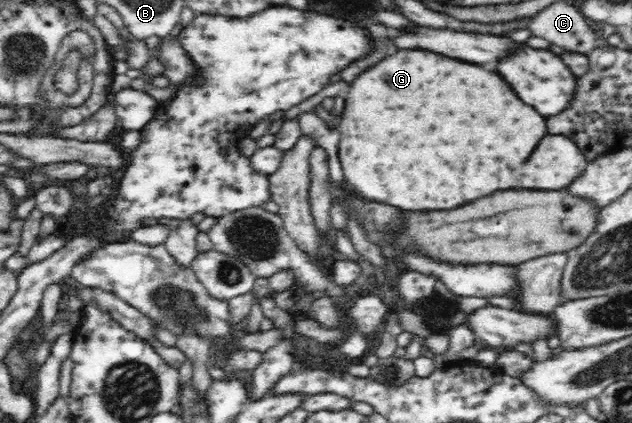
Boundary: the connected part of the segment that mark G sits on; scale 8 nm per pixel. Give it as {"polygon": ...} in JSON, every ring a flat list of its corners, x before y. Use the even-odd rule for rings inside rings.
{"polygon":[[398,51,358,75,350,85,338,131,342,135,338,153,345,180,350,188,354,187,352,191,364,200,394,205,406,211,454,209,502,189,498,187,498,173,508,171,502,167,506,149,526,149,528,165,520,169,518,185,526,189,564,189,586,169,588,163,582,150,568,137,546,135,544,117,534,107,518,99,500,75,430,51]]}

